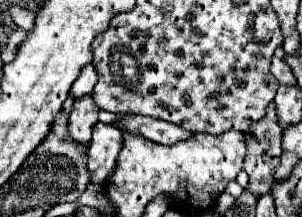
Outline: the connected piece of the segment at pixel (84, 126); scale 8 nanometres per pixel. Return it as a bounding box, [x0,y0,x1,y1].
[69,97,97,147]

